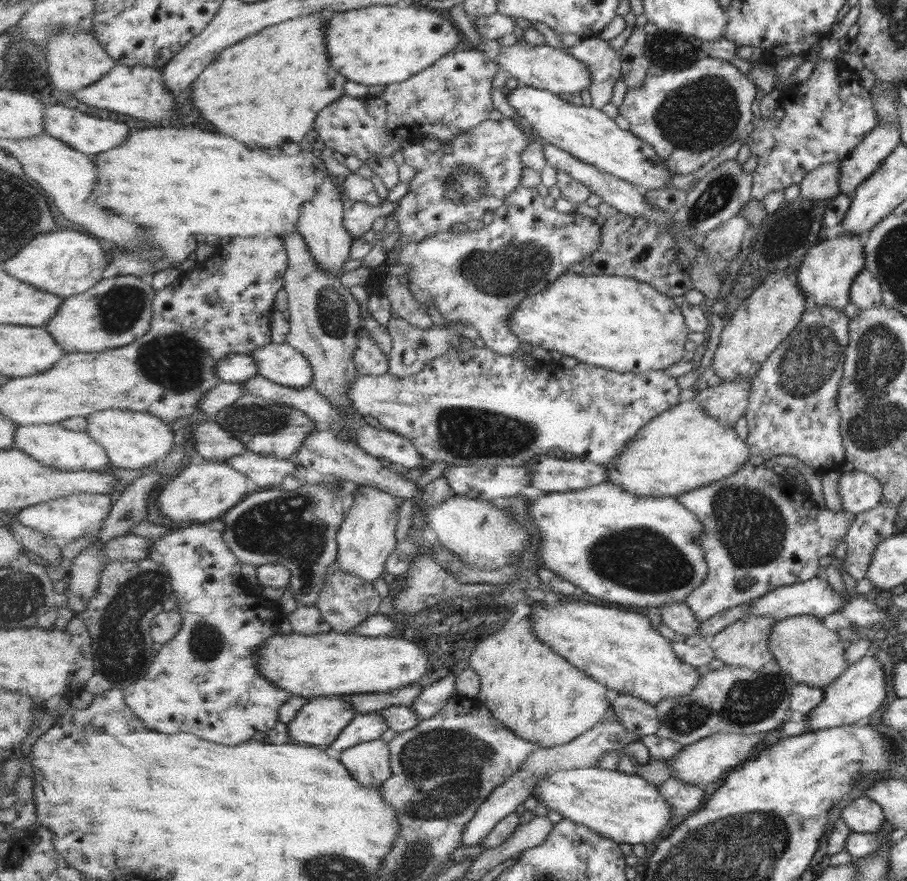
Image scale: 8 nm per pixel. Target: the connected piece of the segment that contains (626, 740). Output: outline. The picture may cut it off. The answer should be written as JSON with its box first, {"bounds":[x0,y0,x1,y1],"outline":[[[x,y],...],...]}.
{"bounds":[463,719,641,846],"outline":[[[602,719],[591,730],[585,732],[577,739],[564,745],[555,747],[543,747],[542,750],[534,752],[528,762],[523,766],[522,770],[511,775],[507,782],[497,787],[489,796],[486,802],[483,802],[481,808],[475,813],[473,820],[467,824],[467,828],[463,831],[463,844],[465,846],[481,845],[483,840],[493,832],[493,828],[497,826],[507,815],[513,814],[523,802],[527,802],[533,794],[533,790],[537,788],[537,784],[541,780],[545,780],[549,774],[561,772],[561,770],[571,770],[574,768],[593,768],[599,766],[599,760],[605,752],[615,750],[620,752],[624,746],[641,740],[639,734],[629,732],[623,723],[617,720]]]}

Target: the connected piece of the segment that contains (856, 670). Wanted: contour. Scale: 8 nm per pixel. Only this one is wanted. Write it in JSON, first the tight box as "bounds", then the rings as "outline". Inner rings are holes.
{"bounds":[805,655,887,732],"outline":[[[863,655],[855,662],[849,663],[839,678],[835,678],[831,684],[823,688],[823,700],[806,716],[805,732],[866,721],[887,698],[885,688],[887,684],[885,684],[883,666],[877,658]]]}

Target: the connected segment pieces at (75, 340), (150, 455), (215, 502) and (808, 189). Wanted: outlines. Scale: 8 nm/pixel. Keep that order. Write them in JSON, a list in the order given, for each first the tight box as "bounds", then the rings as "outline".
[{"bounds":[45,275,153,353],"outline":[[[119,275],[103,279],[90,291],[65,298],[59,312],[45,324],[57,343],[69,353],[103,352],[110,348],[126,347],[145,336],[153,323],[153,290],[148,279]]]},{"bounds":[87,408,175,470],"outline":[[[109,408],[89,414],[87,419],[89,419],[87,433],[106,448],[114,466],[145,470],[159,464],[175,449],[175,432],[164,419],[157,416],[145,412]]]},{"bounds":[157,458,257,524],"outline":[[[203,458],[199,464],[192,464],[182,469],[179,475],[169,480],[157,496],[157,502],[161,515],[173,519],[174,521],[187,522],[195,521],[201,524],[216,520],[220,521],[231,508],[237,506],[242,502],[242,499],[247,498],[251,493],[257,489],[255,482],[251,482],[250,478],[245,473],[239,472],[239,469],[231,467],[229,463],[219,462],[219,460]]]},{"bounds":[798,162,839,202],"outline":[[[825,162],[805,173],[798,184],[801,197],[823,202],[839,193],[839,162]]]}]

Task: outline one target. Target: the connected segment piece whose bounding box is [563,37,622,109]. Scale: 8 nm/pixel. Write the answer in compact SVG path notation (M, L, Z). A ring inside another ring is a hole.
M598 37L583 39L578 46L563 46L568 53L590 66L593 84L589 88L592 106L600 109L611 102L613 90L622 77L622 49L615 49Z

